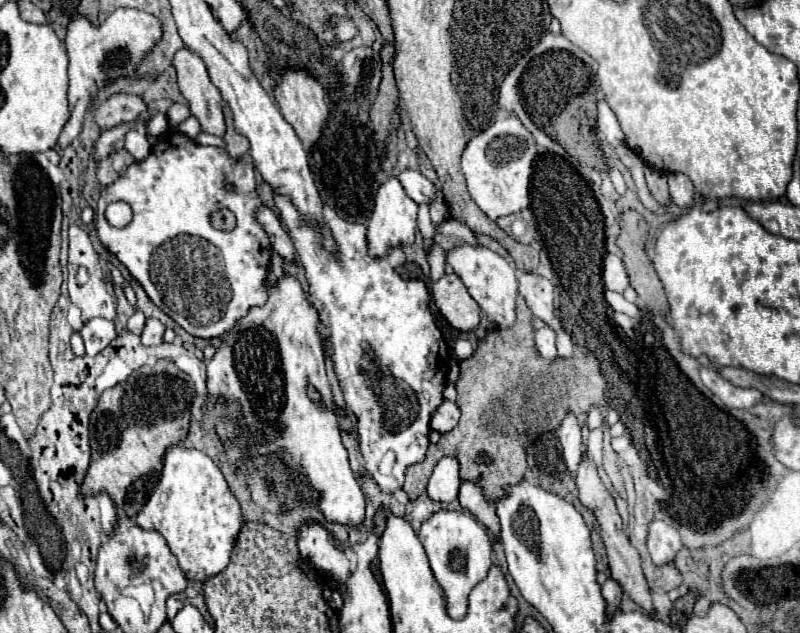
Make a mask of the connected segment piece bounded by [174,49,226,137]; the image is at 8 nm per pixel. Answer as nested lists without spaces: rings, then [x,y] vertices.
[[[180,49],[174,55],[174,67],[178,71],[178,87],[188,101],[190,113],[198,119],[202,133],[222,137],[226,123],[222,115],[220,91],[212,85],[206,71],[206,63],[188,49]]]

